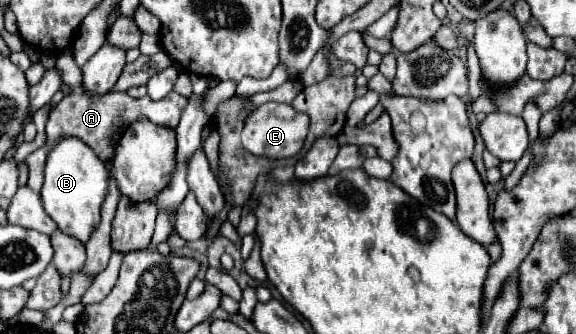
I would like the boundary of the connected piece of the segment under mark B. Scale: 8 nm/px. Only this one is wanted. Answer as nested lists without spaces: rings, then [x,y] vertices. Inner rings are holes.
[[[63,136],[49,150],[45,160],[45,178],[41,188],[43,210],[57,222],[63,234],[87,242],[89,234],[99,222],[101,202],[107,192],[107,166],[105,162],[79,138]]]

